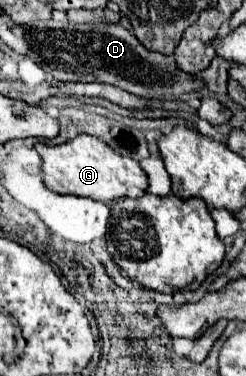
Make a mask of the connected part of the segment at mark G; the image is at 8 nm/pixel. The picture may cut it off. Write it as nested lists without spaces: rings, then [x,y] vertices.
[[[77,135],[75,139],[65,141],[61,145],[35,143],[35,151],[43,159],[41,169],[43,169],[45,187],[59,195],[77,195],[77,197],[89,197],[101,203],[109,203],[115,199],[125,199],[127,189],[131,187],[145,191],[149,185],[147,175],[137,161],[119,155],[115,149],[111,149],[93,135]]]

